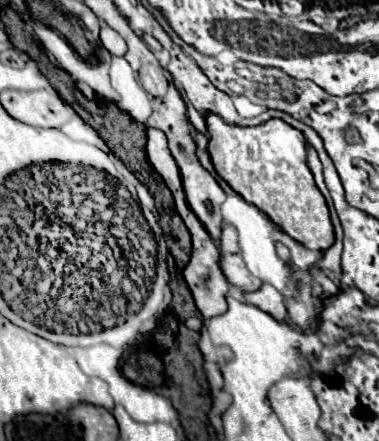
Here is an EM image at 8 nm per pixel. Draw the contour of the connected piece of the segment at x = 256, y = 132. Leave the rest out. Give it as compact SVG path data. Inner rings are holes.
M215 114L207 116L207 130L209 130L209 154L215 164L215 170L235 192L239 192L247 202L259 206L273 220L273 224L277 224L285 234L289 234L305 248L323 252L333 244L335 232L329 218L329 208L319 188L315 186L313 174L307 166L307 144L303 132L291 128L283 120L269 120L261 126L251 126L251 128L231 126L219 120L219 116Z

